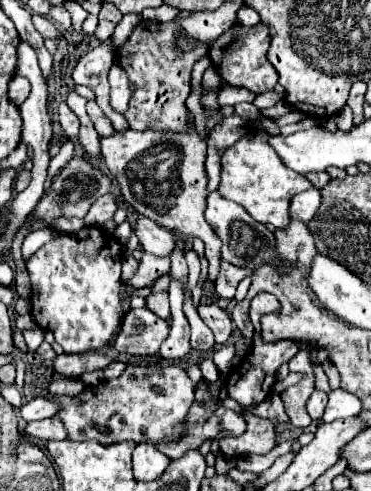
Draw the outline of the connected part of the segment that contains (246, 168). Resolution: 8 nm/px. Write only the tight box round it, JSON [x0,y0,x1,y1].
[217,129,313,227]

